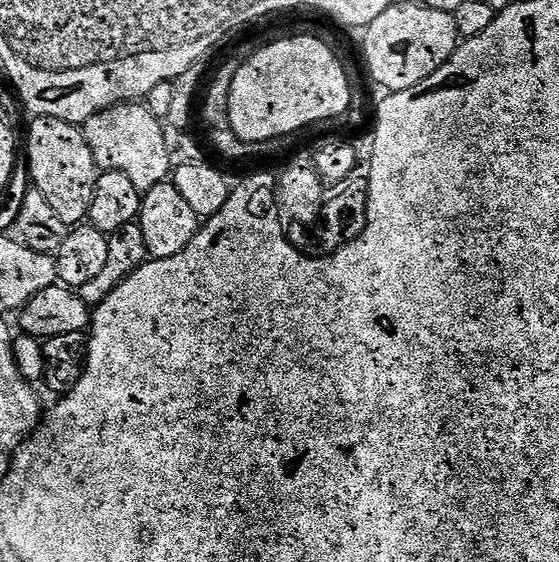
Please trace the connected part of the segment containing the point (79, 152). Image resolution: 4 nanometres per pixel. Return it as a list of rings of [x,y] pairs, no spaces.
[[[37,116],[28,128],[28,168],[32,171],[31,183],[54,206],[58,218],[69,226],[80,226],[88,220],[88,211],[92,206],[92,199],[96,190],[98,169],[94,162],[94,154],[90,154],[90,146],[86,142],[83,131],[75,124],[67,124],[58,118]]]

